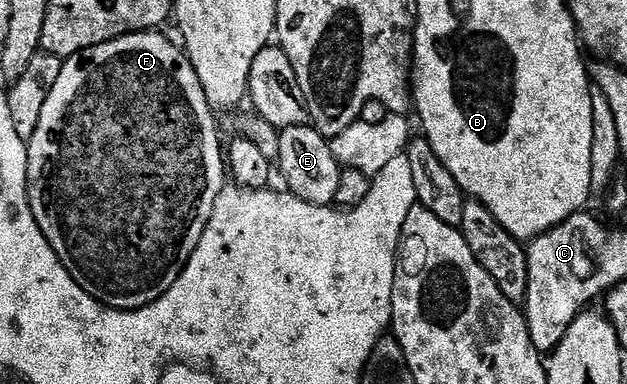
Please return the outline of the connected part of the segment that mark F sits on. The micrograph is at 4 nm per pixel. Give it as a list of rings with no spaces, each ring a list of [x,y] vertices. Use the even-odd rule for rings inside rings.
[[[160,30],[131,32],[129,36],[87,48],[77,56],[67,57],[62,66],[62,74],[58,74],[58,82],[54,82],[54,90],[50,90],[50,98],[46,98],[46,106],[42,106],[38,130],[34,130],[31,140],[27,141],[28,201],[46,242],[50,242],[54,254],[58,254],[62,266],[66,266],[74,282],[78,282],[86,294],[111,308],[141,308],[162,298],[162,294],[174,286],[190,254],[194,254],[194,246],[198,246],[210,222],[218,194],[223,192],[226,183],[226,156],[222,151],[222,140],[220,144],[216,120],[212,117],[215,116],[214,109],[208,105],[202,82],[198,82],[198,74],[188,53],[175,39],[167,40],[162,33]]]

